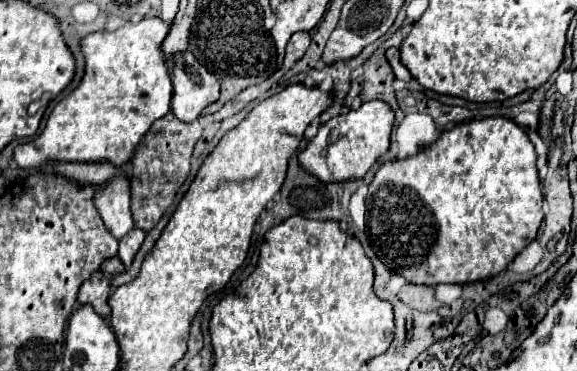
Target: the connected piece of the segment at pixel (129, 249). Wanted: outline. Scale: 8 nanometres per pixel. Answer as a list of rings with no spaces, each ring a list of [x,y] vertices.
[[[134,227],[132,231],[128,231],[128,233],[120,239],[120,245],[118,245],[118,257],[122,259],[122,263],[124,263],[126,267],[130,267],[130,263],[132,263],[136,251],[140,249],[144,237],[146,237],[146,233],[144,233],[142,229],[136,229],[136,227]]]

